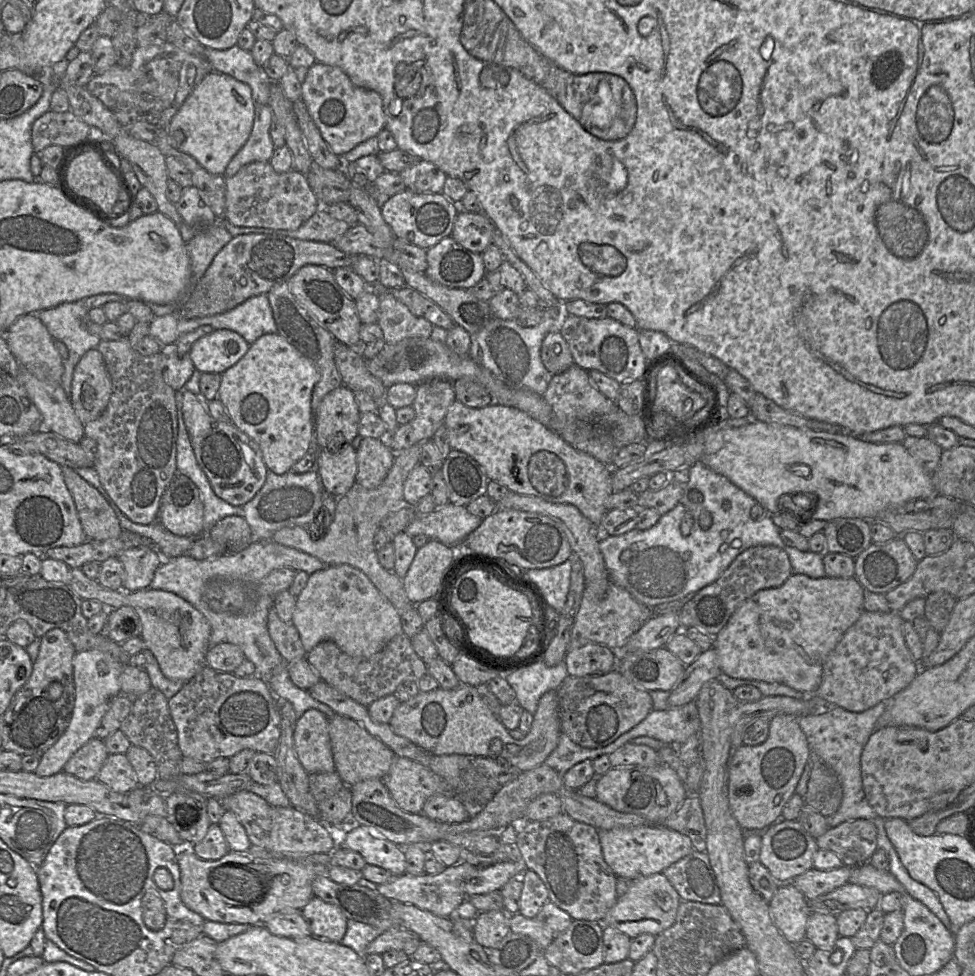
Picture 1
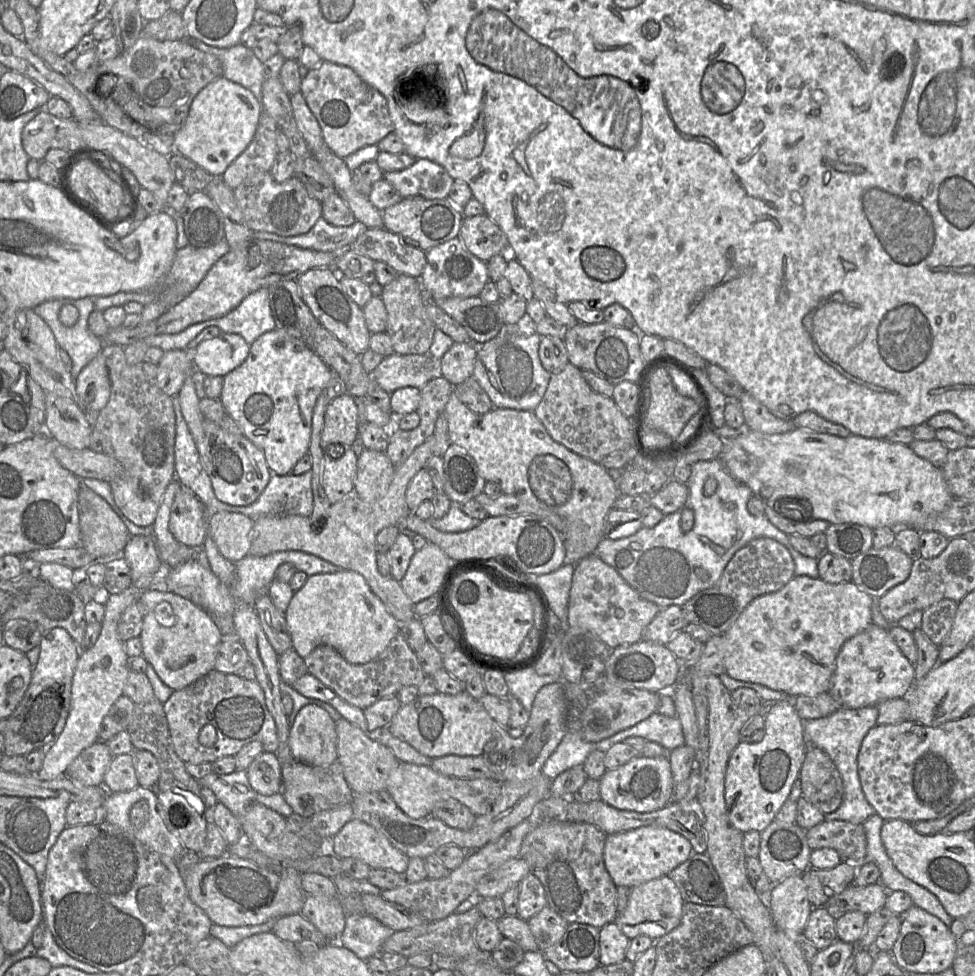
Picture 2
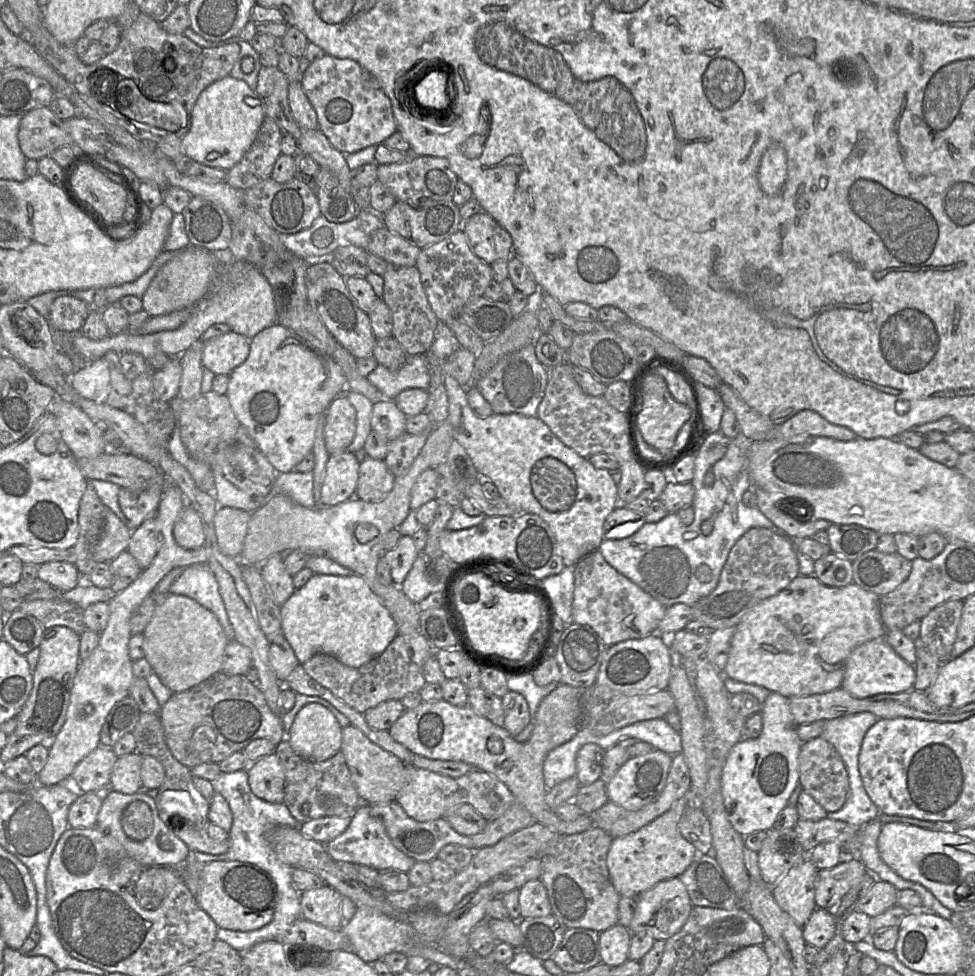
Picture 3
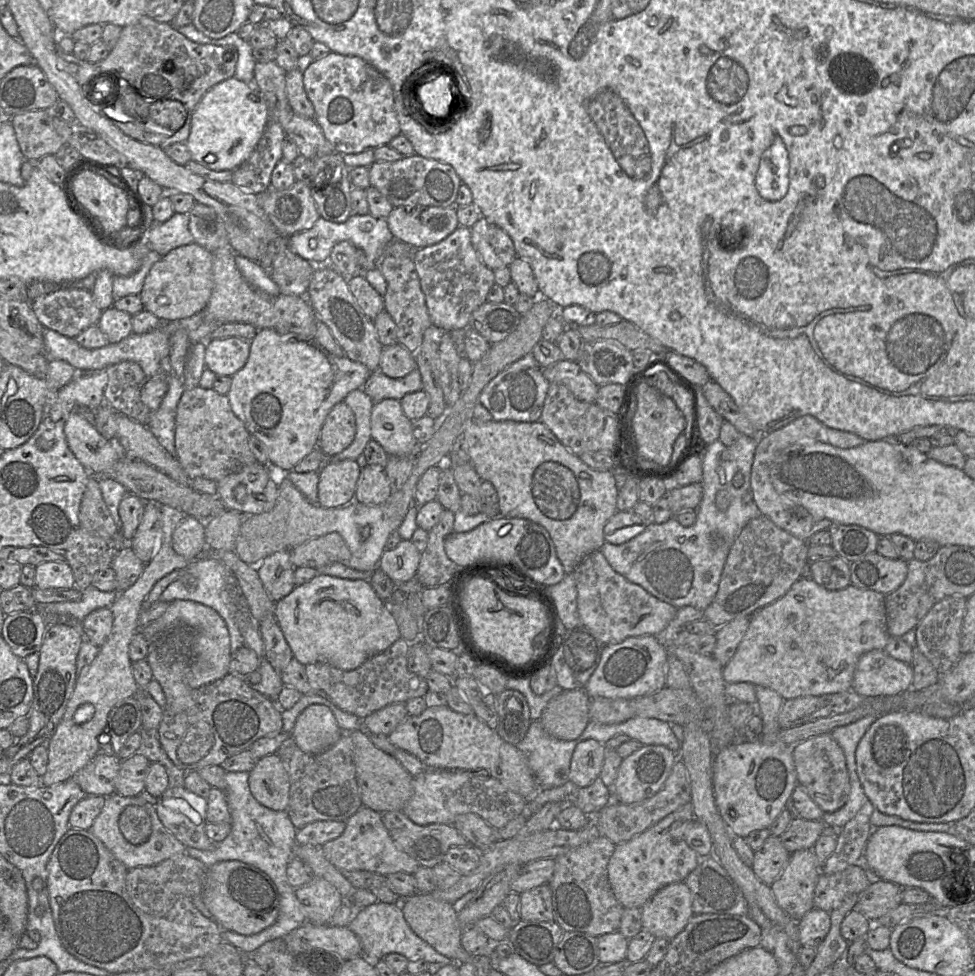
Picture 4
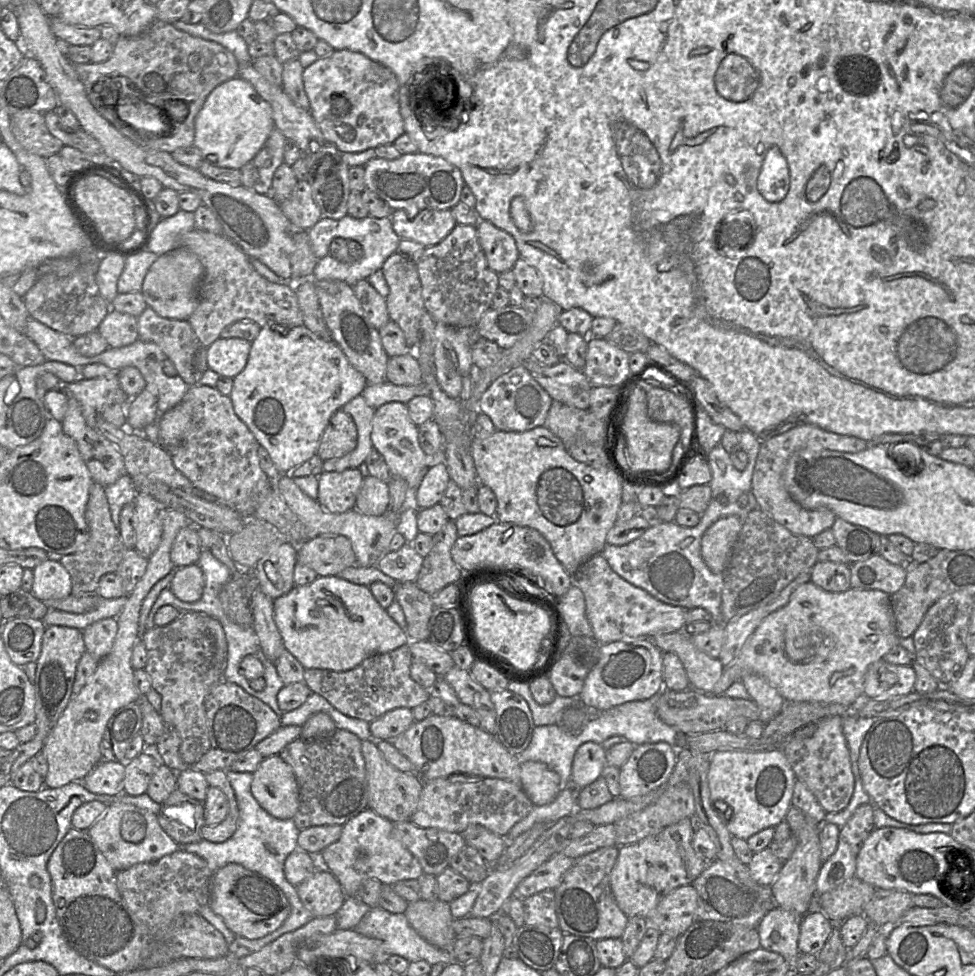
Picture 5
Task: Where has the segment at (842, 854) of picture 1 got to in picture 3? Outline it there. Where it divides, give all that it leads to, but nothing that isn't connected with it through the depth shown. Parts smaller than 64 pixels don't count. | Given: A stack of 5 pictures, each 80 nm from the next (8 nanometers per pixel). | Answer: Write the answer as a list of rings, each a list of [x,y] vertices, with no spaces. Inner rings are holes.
[[[828,818],[819,821],[799,819],[794,826],[798,841],[807,854],[820,843],[827,841],[837,841],[843,849],[843,845],[854,836],[858,829],[861,828]]]

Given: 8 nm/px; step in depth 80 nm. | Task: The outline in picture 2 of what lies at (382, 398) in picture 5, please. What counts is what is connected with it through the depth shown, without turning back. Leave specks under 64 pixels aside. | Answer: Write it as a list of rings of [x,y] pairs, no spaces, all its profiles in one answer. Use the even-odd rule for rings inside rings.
[[[430,353],[392,354],[371,372],[372,378],[389,394],[403,387],[421,389],[427,382],[442,376],[441,359]]]

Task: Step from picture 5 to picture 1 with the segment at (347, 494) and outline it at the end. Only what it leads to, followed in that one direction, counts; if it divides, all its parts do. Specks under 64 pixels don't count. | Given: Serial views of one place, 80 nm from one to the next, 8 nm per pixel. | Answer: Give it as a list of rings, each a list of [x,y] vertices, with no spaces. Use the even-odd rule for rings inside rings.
[[[348,443],[338,454],[332,454],[327,449],[319,449],[315,470],[324,490],[339,498],[346,494],[355,483],[357,474],[356,450]]]

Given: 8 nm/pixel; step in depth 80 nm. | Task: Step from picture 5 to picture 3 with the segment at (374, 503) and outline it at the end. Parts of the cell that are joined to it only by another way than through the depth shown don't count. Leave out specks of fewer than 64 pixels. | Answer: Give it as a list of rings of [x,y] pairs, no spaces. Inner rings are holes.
[[[367,456],[360,463],[355,497],[371,503],[381,502],[393,489],[395,478],[384,460]]]

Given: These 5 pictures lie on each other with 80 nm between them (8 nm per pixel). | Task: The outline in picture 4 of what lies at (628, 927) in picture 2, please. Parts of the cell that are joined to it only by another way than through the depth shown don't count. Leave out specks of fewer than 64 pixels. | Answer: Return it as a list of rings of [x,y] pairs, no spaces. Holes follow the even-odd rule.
[[[684,882],[669,884],[658,890],[641,908],[642,930],[656,938],[676,937],[694,914],[692,895]]]

